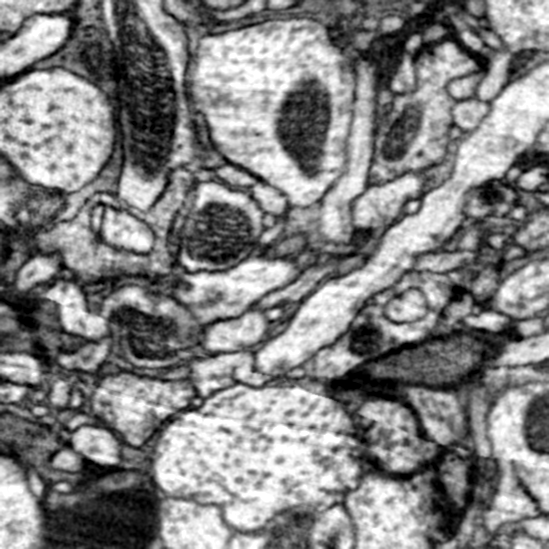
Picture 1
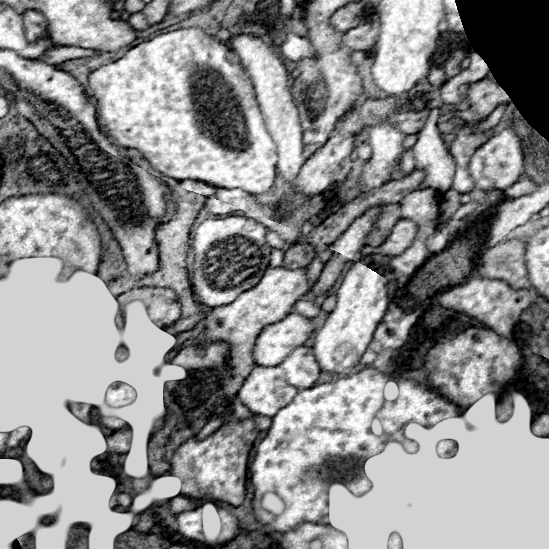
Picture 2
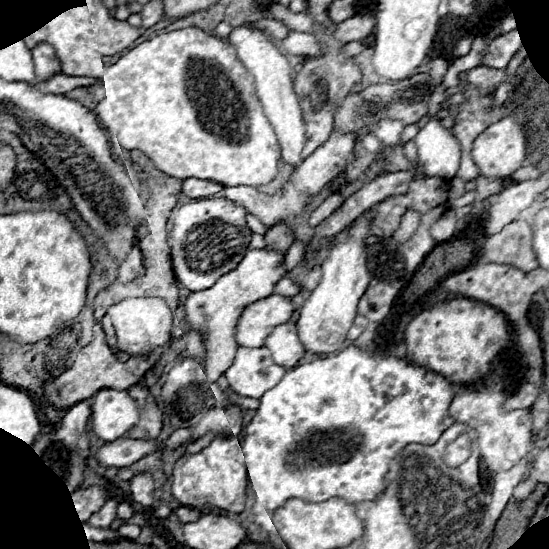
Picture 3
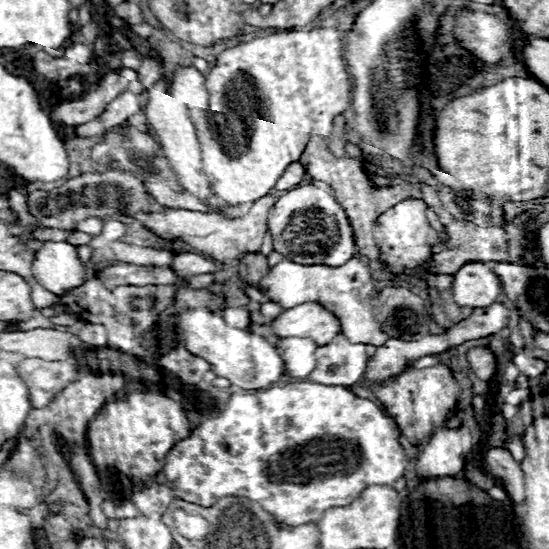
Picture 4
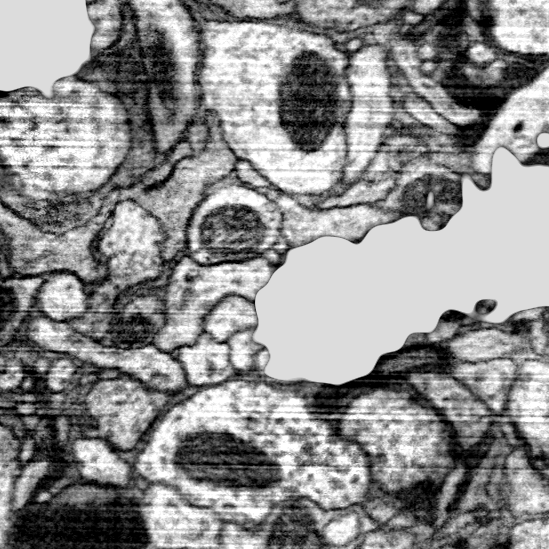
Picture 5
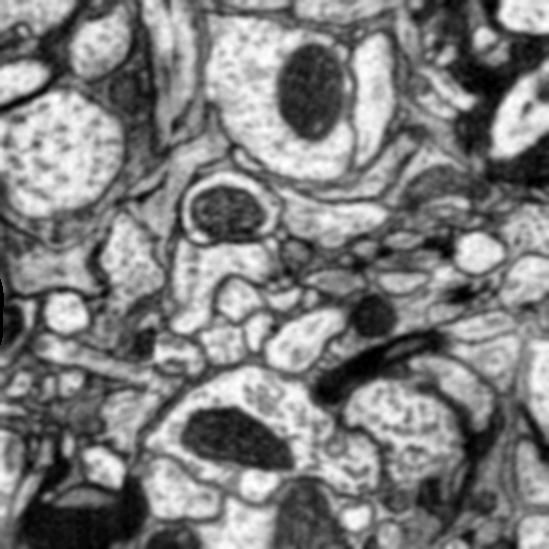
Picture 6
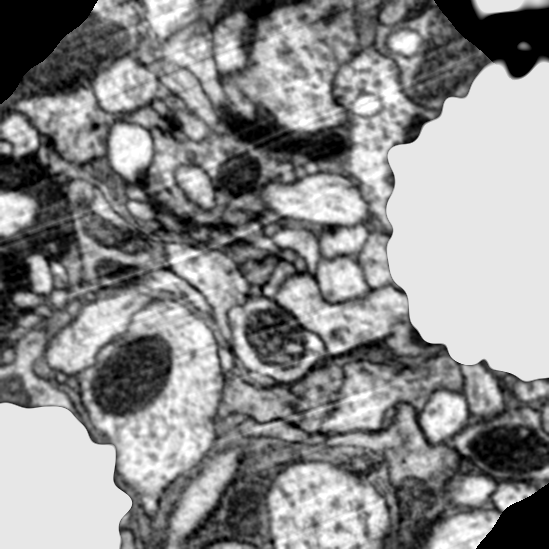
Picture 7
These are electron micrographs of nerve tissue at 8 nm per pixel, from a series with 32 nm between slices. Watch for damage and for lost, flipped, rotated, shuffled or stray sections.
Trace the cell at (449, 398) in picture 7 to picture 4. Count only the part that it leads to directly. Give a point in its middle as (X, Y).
(474, 284)

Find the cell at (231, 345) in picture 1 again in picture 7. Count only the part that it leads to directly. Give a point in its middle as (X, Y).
(341, 278)

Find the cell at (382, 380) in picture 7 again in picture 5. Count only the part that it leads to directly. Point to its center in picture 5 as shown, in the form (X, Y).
(132, 246)

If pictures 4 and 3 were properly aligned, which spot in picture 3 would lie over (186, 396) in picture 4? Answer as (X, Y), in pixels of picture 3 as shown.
(391, 328)

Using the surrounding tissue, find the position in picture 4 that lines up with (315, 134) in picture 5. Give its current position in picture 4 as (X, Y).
(227, 140)

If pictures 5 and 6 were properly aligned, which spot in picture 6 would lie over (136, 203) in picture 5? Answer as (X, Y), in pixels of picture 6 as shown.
(129, 214)

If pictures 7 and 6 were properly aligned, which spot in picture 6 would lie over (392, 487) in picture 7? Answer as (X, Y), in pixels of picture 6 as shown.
(33, 231)

